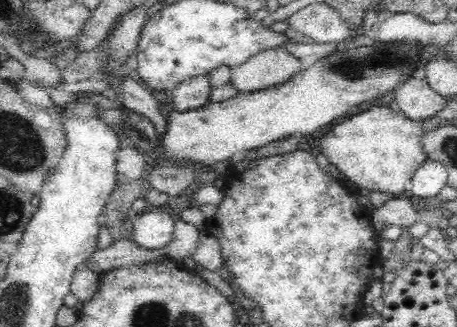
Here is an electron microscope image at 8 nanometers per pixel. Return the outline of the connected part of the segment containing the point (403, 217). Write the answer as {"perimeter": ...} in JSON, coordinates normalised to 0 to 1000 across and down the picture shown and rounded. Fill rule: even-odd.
{"perimeter":[[[856,599],[832,636],[812,636],[814,703],[827,731],[834,731],[834,694],[842,682],[873,688],[884,703],[904,682],[921,676],[921,661],[912,633],[902,624],[899,609],[877,609]]]}

